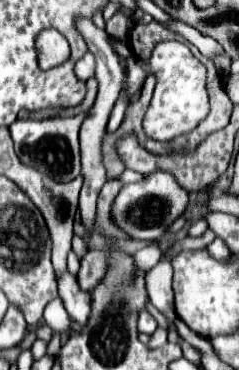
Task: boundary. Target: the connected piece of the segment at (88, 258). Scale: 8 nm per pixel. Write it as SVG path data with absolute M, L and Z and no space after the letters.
M87 251L81 257L81 267L79 267L79 287L81 291L91 291L95 283L99 283L99 275L103 275L103 251Z

